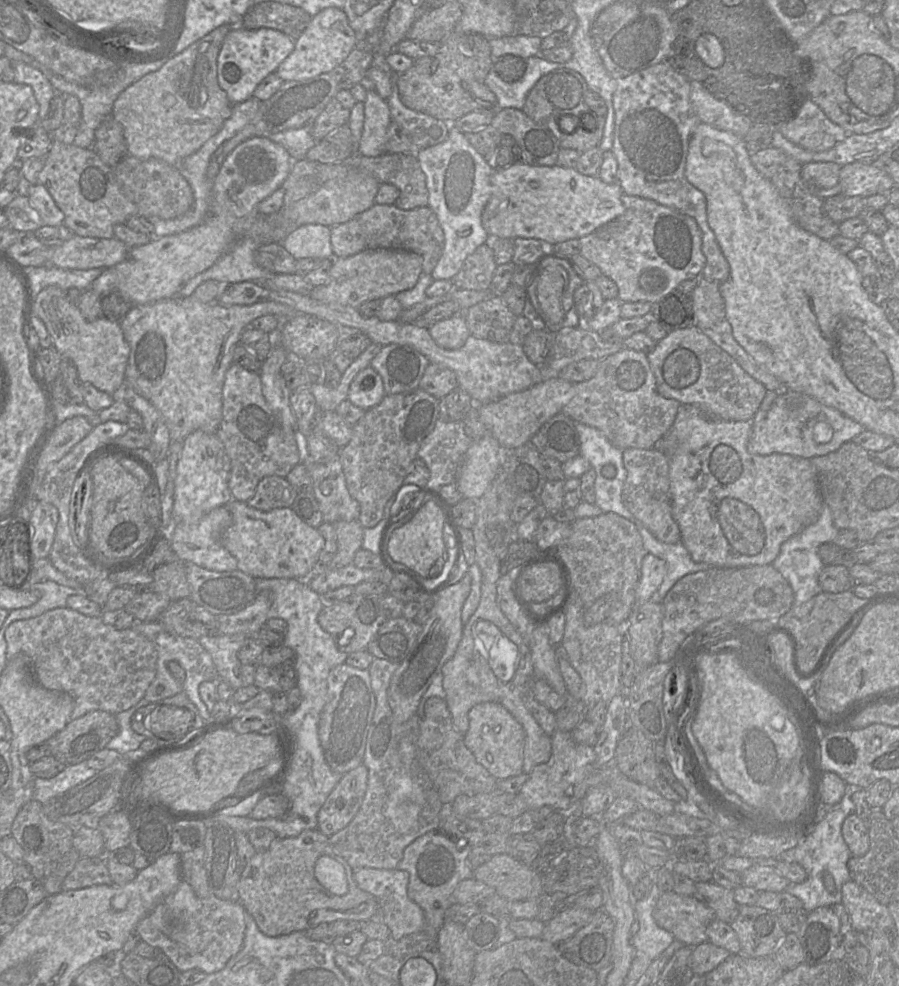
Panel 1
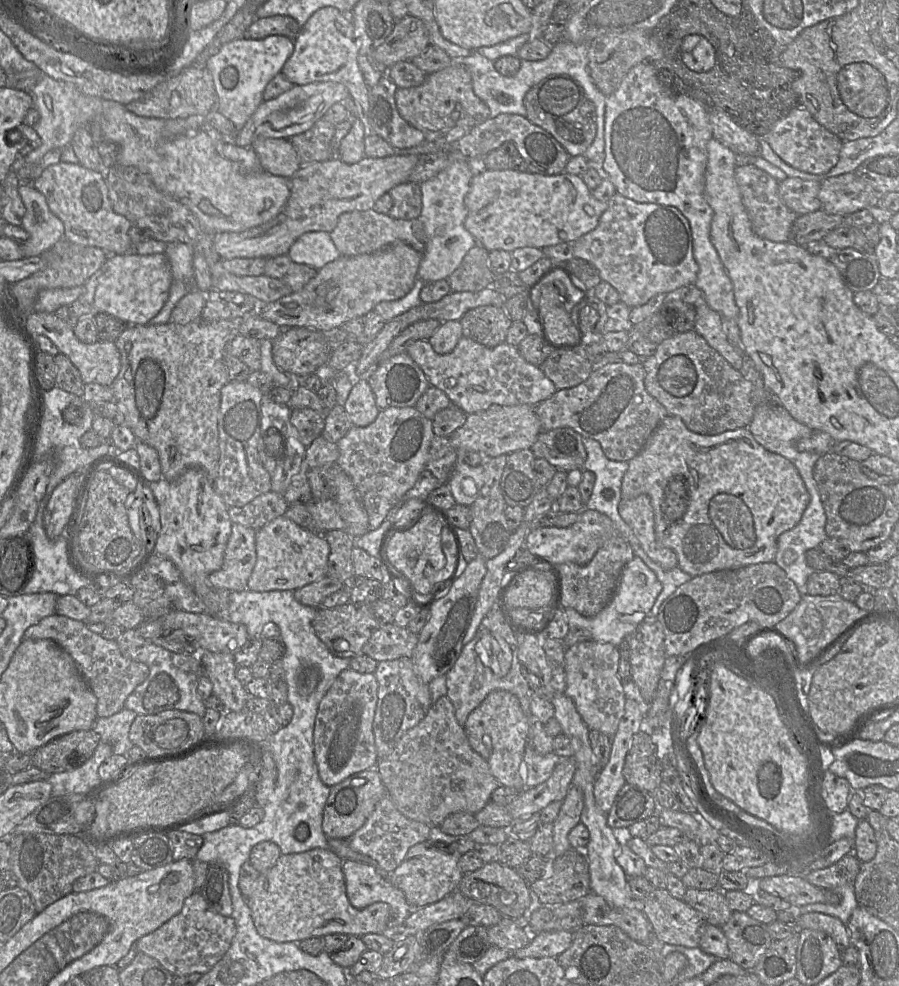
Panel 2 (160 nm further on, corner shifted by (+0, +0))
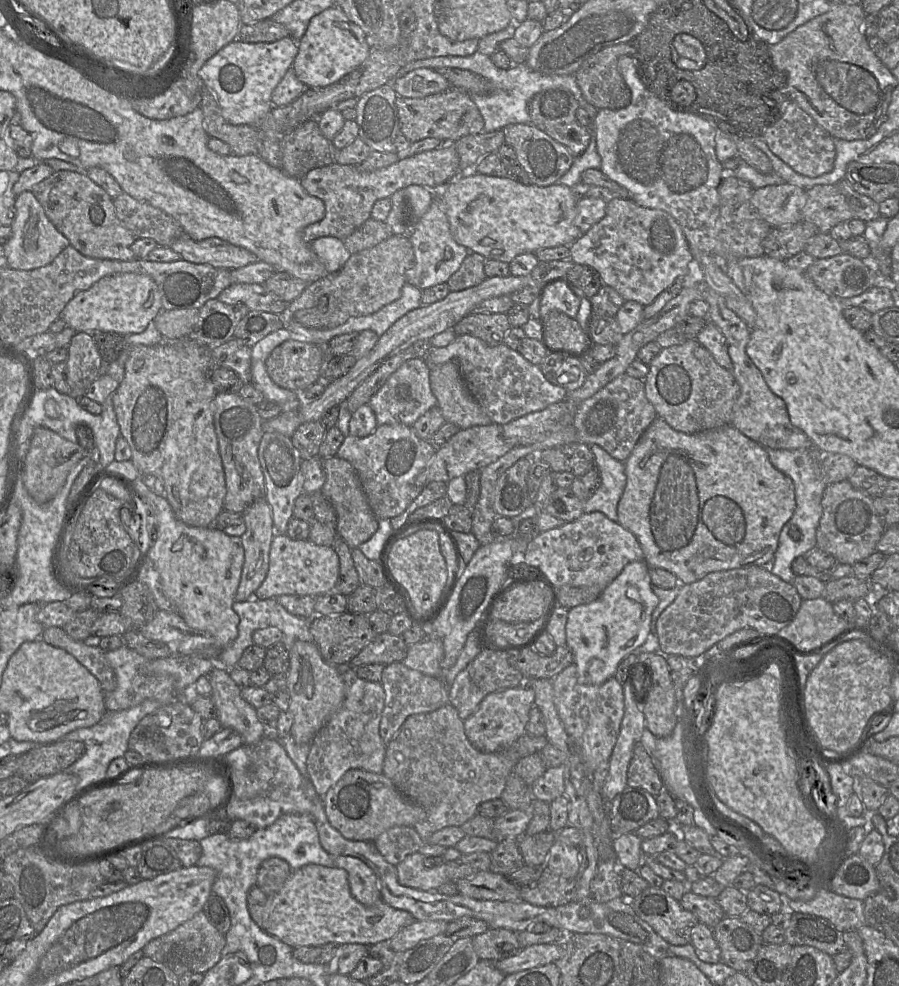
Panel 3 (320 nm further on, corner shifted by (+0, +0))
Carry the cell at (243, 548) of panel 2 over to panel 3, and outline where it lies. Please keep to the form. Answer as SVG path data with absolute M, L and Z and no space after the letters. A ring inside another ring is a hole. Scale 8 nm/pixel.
M265 499L252 503L243 512L246 525L240 537L244 549L244 563L235 601L244 602L264 581L269 564L269 551L275 535L272 521L272 510Z

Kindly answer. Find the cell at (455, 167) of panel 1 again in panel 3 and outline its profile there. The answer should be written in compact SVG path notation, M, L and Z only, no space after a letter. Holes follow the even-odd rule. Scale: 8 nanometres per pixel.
M438 192L428 211L413 223L409 232L414 250L414 263L406 272L406 281L421 290L447 282L470 252L453 238L447 215L437 196Z

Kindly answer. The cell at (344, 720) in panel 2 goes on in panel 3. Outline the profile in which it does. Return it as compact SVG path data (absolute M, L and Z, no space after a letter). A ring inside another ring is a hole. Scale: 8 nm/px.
M351 666L341 668L345 684L345 699L314 736L307 757L308 779L316 793L323 797L351 769L382 773L386 744L380 733L385 692L381 682L370 682L357 676Z

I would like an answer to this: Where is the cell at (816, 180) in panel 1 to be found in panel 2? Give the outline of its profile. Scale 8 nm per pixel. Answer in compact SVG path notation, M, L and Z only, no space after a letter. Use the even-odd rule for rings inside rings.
M787 177L779 182L779 195L789 209L802 216L822 208L818 198L821 183Z

